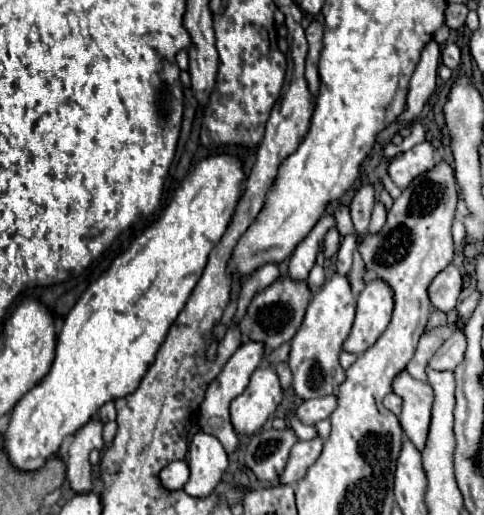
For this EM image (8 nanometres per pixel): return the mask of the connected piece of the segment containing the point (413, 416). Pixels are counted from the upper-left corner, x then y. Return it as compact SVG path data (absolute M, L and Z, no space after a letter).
M407 370L399 372L393 380L393 392L403 400L403 412L399 424L403 432L423 450L427 442L427 426L431 422L431 398L433 390L427 382L413 378Z

